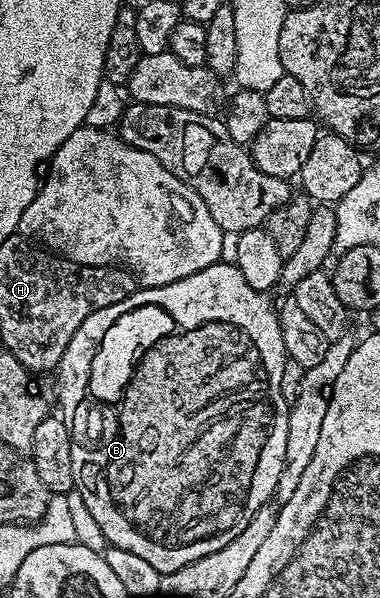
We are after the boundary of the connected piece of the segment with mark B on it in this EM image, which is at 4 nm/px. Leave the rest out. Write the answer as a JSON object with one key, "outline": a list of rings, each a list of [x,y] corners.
{"outline":[[[233,262],[213,264],[188,278],[180,278],[159,288],[139,287],[120,302],[104,306],[104,310],[96,310],[84,318],[80,330],[72,334],[68,350],[64,350],[56,377],[58,396],[63,406],[74,408],[68,415],[74,488],[80,498],[84,498],[84,506],[88,506],[88,514],[92,514],[107,545],[137,554],[160,574],[174,572],[188,562],[223,548],[234,537],[234,533],[248,526],[250,519],[265,504],[271,503],[284,470],[284,450],[288,446],[290,404],[280,392],[280,376],[287,359],[282,325],[275,305],[270,305],[263,293],[252,290],[252,286],[244,282],[244,274],[240,274],[238,265]]]}

